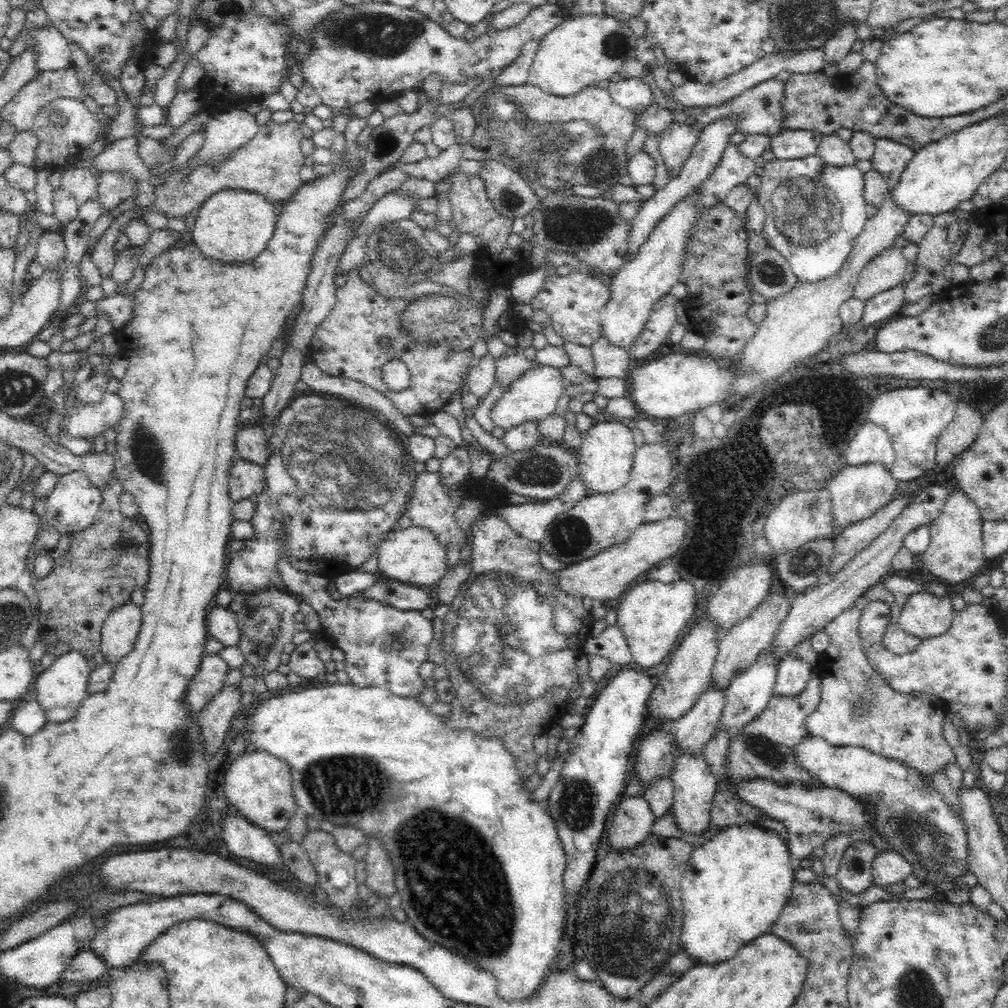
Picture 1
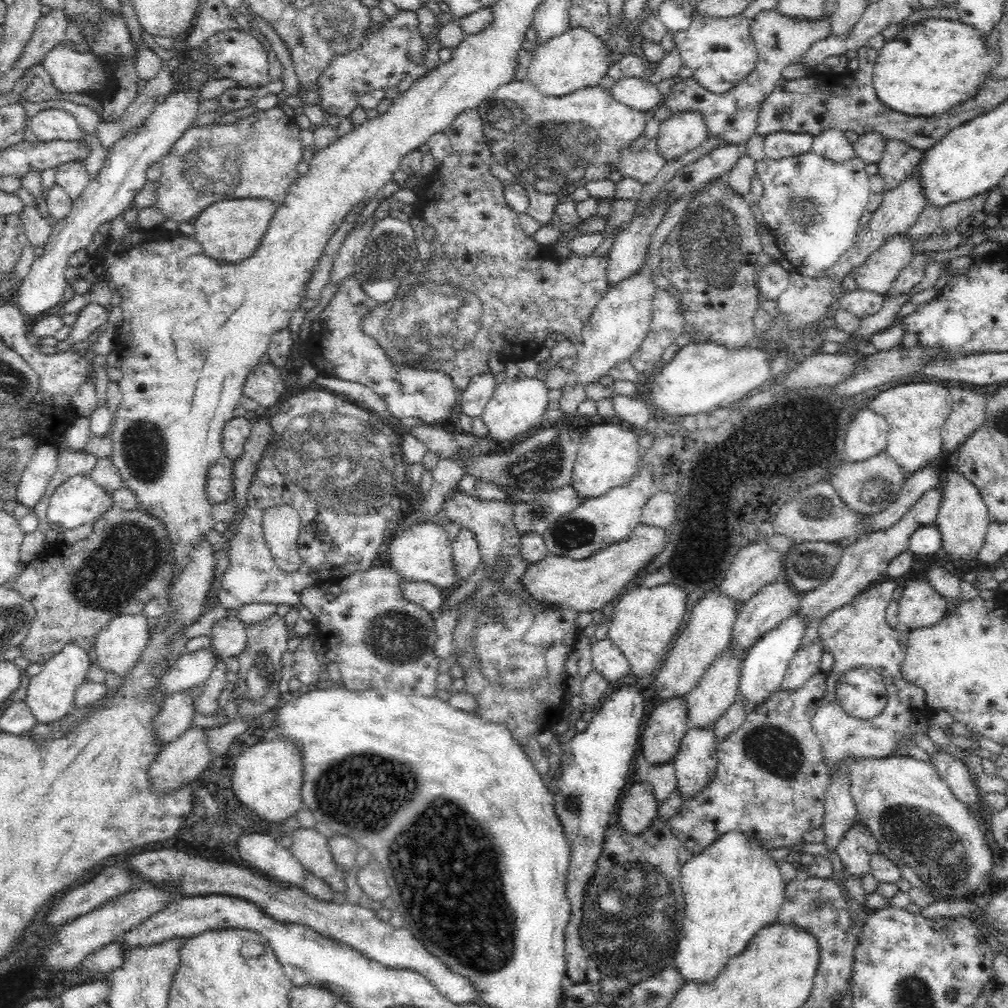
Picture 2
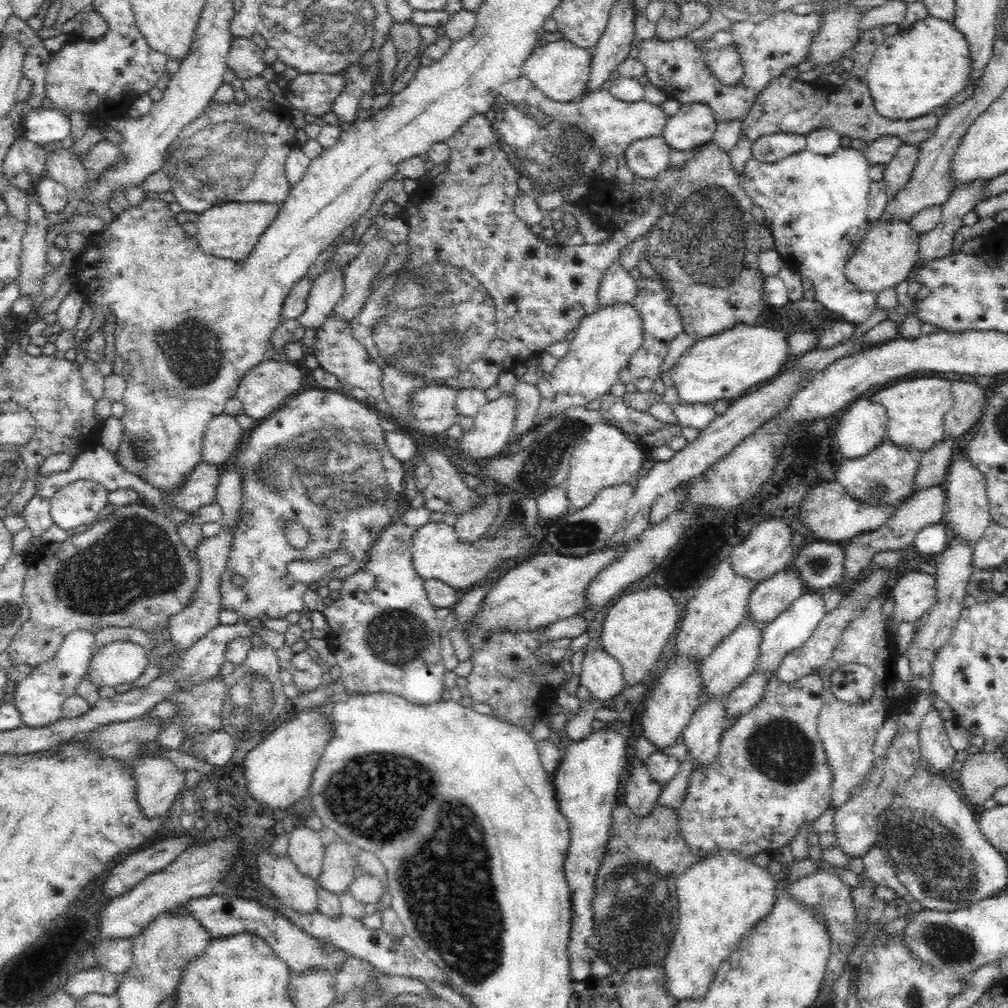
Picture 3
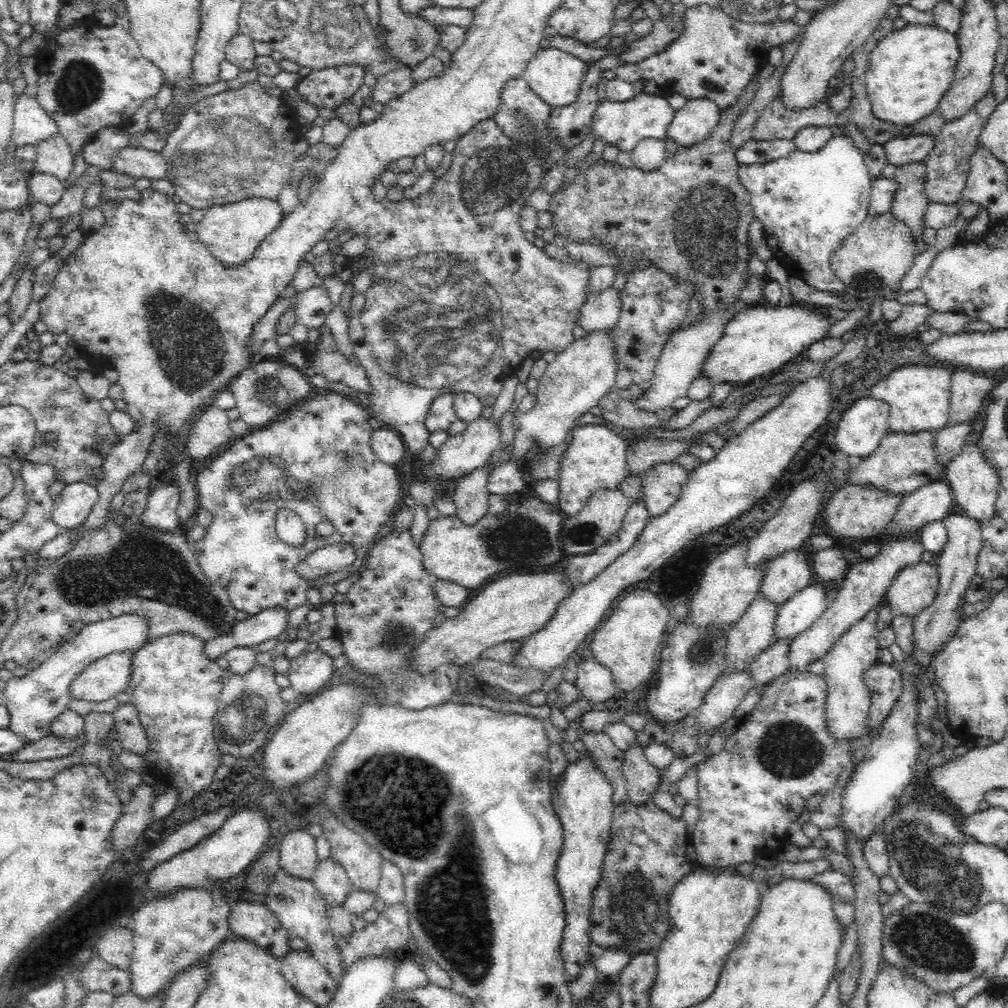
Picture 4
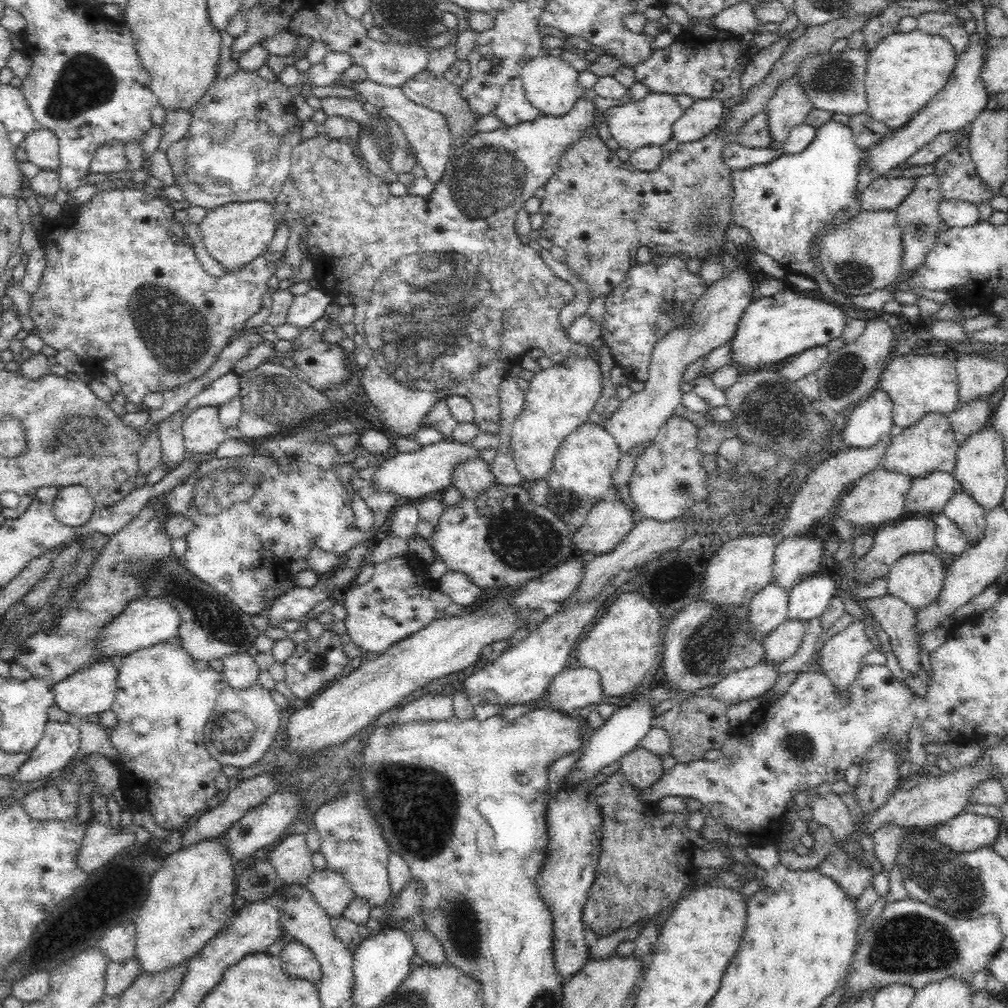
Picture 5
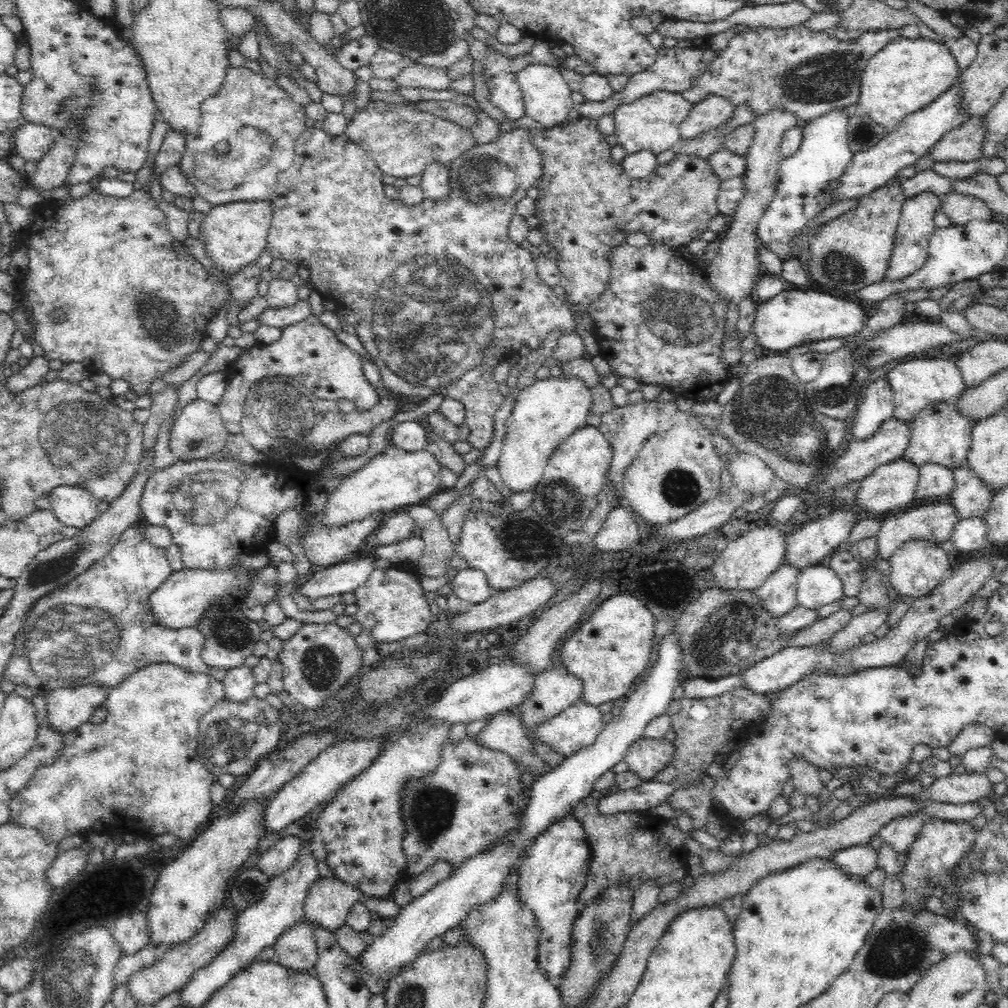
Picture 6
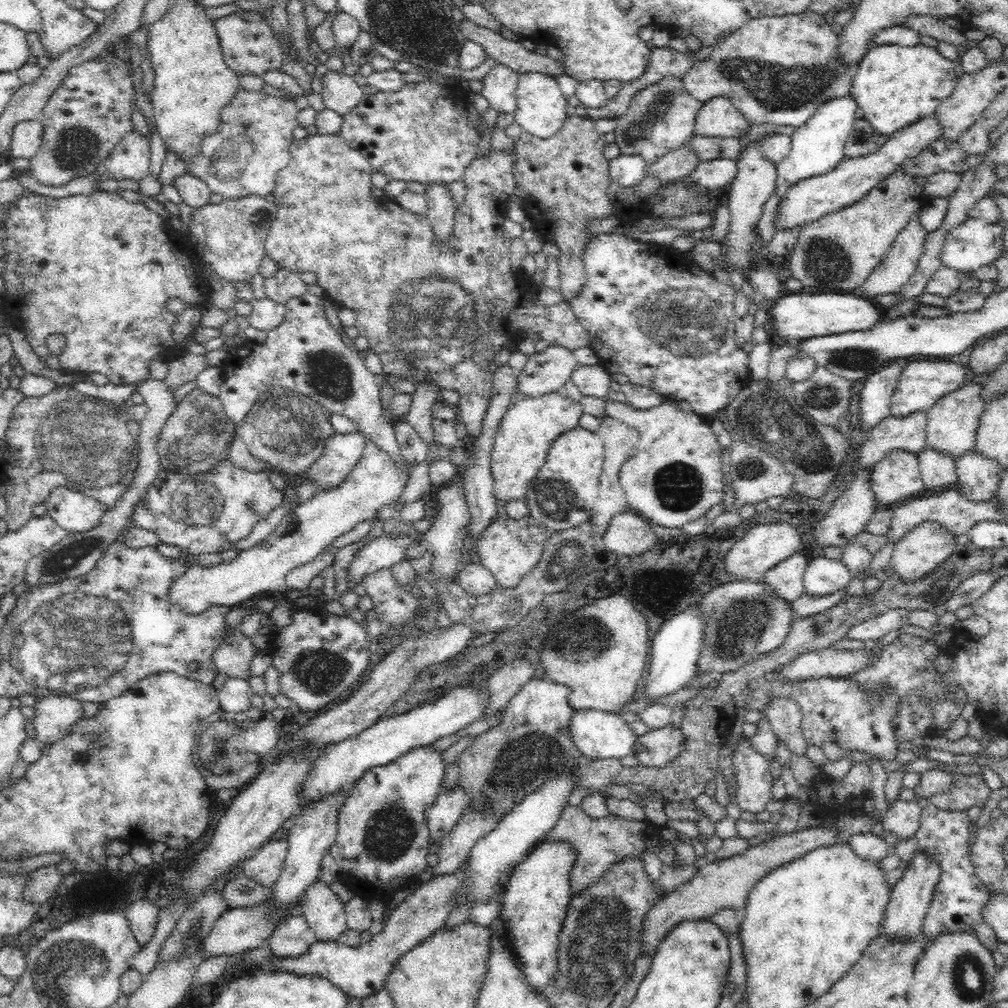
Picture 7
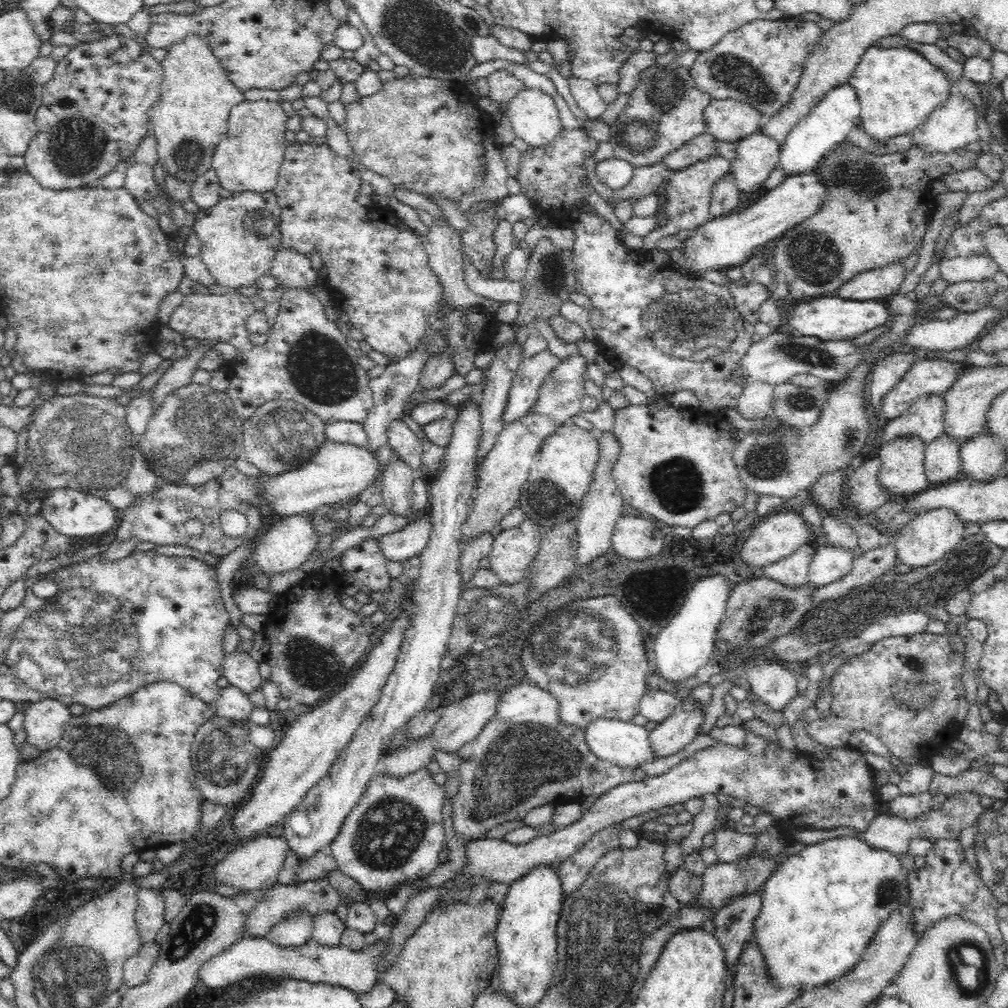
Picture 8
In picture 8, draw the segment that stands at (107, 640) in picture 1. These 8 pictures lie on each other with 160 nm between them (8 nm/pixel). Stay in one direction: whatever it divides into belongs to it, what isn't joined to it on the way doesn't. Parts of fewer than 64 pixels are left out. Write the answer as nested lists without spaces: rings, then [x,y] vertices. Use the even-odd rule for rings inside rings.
[[[42,699],[23,711],[24,744],[37,752],[52,750],[62,740],[71,720],[68,706],[57,699]]]

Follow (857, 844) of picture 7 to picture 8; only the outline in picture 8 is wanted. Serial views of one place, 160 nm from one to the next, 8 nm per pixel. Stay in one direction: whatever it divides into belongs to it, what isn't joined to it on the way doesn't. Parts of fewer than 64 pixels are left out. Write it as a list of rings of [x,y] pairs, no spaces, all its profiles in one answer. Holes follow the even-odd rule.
[[[963,791],[948,797],[939,808],[931,809],[929,812],[912,819],[891,814],[879,814],[871,822],[866,832],[862,833],[862,838],[871,849],[885,849],[899,856],[909,850],[909,845],[914,839],[960,838],[961,832],[974,825],[976,818],[983,814],[981,797],[972,791]]]

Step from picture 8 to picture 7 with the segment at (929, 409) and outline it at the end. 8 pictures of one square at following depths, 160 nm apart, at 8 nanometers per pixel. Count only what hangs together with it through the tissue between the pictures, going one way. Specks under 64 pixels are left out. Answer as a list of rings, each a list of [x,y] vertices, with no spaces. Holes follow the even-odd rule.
[[[927,411],[908,417],[888,416],[868,432],[868,440],[860,448],[858,466],[873,468],[890,450],[905,450],[918,454],[926,445]]]

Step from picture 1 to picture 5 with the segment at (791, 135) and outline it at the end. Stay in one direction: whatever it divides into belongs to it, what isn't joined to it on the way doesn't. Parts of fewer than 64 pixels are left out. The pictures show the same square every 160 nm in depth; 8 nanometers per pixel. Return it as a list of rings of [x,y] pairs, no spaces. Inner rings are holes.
[[[727,142],[722,149],[722,158],[729,166],[730,172],[749,169],[754,165],[764,165],[773,161],[778,154],[784,154],[781,150],[772,150],[768,147],[745,147],[736,142]]]

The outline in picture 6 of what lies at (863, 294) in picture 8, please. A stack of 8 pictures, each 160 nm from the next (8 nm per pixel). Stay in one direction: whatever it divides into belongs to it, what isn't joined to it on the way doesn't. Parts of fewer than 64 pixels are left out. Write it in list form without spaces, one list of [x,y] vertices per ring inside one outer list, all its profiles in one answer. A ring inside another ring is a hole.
[[[923,191],[922,194],[915,195],[903,203],[901,217],[894,236],[892,254],[882,282],[899,282],[899,279],[910,276],[926,264],[929,255],[929,236],[937,228],[934,225],[933,216],[940,204],[941,199],[934,191]]]

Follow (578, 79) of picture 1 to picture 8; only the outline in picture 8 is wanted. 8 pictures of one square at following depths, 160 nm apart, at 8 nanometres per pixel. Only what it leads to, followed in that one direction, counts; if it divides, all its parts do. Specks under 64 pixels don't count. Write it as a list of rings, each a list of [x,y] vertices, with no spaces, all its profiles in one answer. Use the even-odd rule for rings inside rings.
[[[524,87],[504,106],[514,134],[530,147],[550,144],[563,129],[552,99],[537,88]]]

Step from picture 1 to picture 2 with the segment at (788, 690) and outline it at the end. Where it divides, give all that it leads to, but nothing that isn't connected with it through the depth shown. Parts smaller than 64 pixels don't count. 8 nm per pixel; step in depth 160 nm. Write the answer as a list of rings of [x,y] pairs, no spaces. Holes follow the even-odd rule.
[[[821,638],[812,644],[804,644],[794,653],[781,682],[782,690],[796,690],[816,673],[820,673],[822,655],[826,652]]]

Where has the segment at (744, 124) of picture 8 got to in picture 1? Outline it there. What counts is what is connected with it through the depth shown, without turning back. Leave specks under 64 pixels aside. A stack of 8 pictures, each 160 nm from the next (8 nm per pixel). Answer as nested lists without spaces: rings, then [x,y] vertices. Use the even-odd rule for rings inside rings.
[[[674,121],[658,137],[658,150],[670,177],[678,173],[686,158],[690,156],[701,130],[702,126],[698,123],[680,124]]]

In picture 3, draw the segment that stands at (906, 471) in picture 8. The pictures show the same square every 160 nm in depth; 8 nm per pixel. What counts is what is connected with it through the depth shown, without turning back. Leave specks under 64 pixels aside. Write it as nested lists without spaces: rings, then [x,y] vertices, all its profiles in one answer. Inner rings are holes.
[[[836,480],[816,486],[800,509],[800,522],[812,530],[819,540],[846,542],[851,538],[878,530],[895,512],[896,505],[873,506],[852,498]]]

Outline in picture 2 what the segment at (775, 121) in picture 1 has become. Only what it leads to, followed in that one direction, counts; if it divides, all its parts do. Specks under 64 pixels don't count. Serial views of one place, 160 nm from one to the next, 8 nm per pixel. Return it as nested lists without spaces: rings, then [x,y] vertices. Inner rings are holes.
[[[774,8],[763,9],[752,19],[750,35],[757,50],[757,65],[753,75],[744,80],[743,85],[732,88],[729,94],[716,95],[699,86],[693,75],[682,67],[681,73],[670,77],[671,92],[665,104],[677,115],[683,112],[698,111],[703,114],[709,134],[721,136],[730,145],[746,143],[756,132],[756,118],[764,100],[774,91],[782,70],[790,64],[800,63],[808,49],[818,40],[832,35],[831,20],[826,17],[814,21],[795,20],[783,16]]]

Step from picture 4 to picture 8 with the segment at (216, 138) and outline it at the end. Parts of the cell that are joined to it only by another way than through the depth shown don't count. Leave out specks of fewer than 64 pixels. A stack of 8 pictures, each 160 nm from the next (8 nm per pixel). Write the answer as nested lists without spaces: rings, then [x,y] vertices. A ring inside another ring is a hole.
[[[270,100],[244,101],[232,108],[227,120],[228,130],[220,137],[211,163],[211,168],[221,182],[221,188],[236,195],[248,191],[264,194],[273,190],[278,182],[285,150],[290,145],[284,139],[288,119],[280,103]]]

